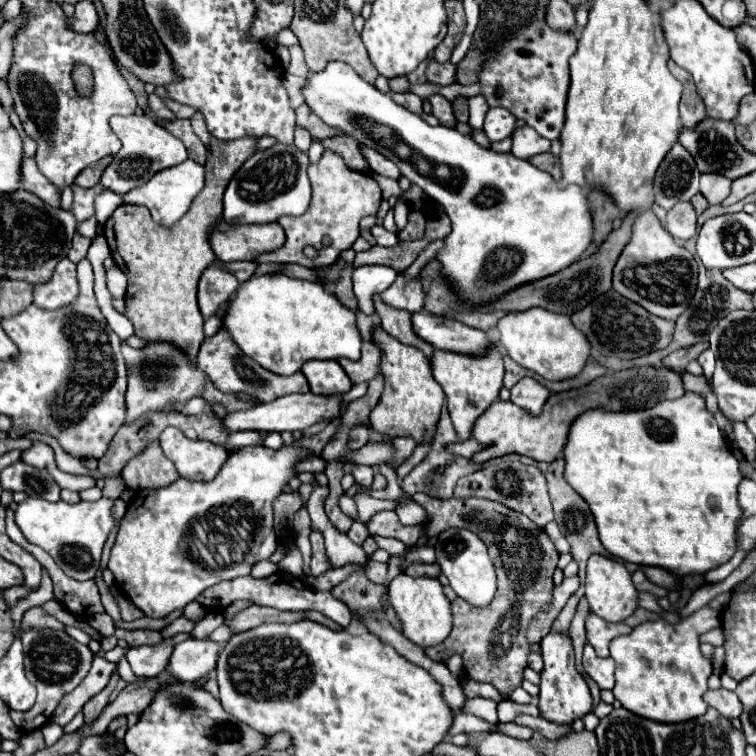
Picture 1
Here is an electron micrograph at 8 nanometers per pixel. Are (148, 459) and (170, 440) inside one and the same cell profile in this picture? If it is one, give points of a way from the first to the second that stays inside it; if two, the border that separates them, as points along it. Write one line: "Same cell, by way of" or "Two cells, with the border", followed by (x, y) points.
Two cells, with the border (158, 439), (163, 454), (175, 465), (176, 471), (179, 473), (180, 477)

